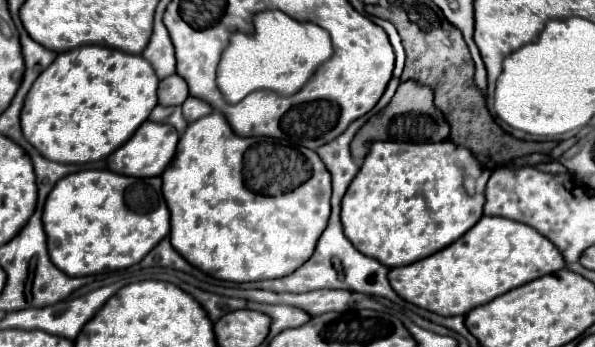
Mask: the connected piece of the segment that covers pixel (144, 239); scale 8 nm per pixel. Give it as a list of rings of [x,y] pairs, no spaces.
[[[85,169],[63,177],[47,197],[43,225],[51,261],[71,277],[95,275],[103,271],[127,269],[139,263],[161,239],[169,235],[169,209],[161,193],[161,177],[127,177],[113,171]]]

